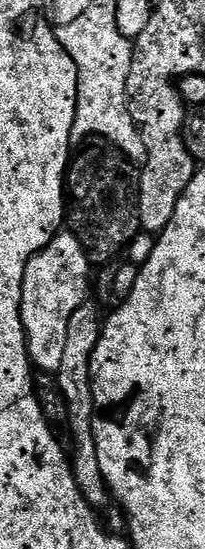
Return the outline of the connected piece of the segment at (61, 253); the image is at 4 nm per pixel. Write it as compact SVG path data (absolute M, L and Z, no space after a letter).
M61 233L54 236L50 245L46 245L26 265L20 312L24 336L28 342L28 357L37 372L55 373L62 365L66 325L70 325L70 317L74 317L76 310L90 295L90 276L94 267L88 262L90 256L79 237L71 233Z

